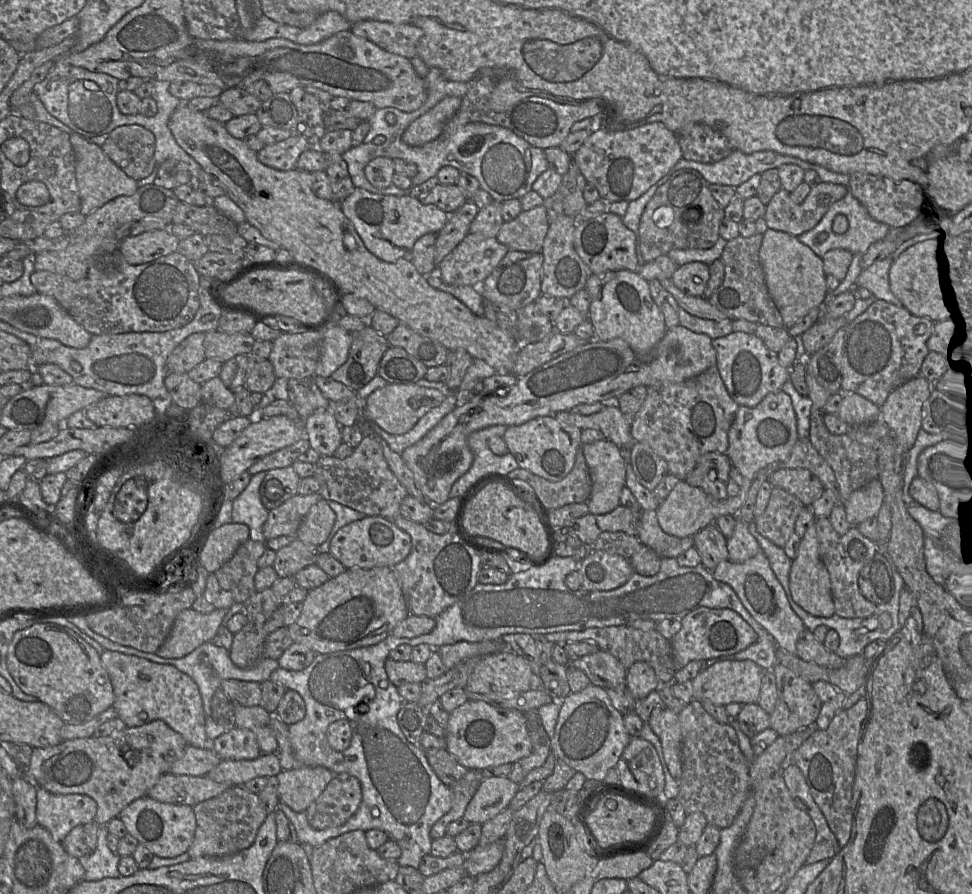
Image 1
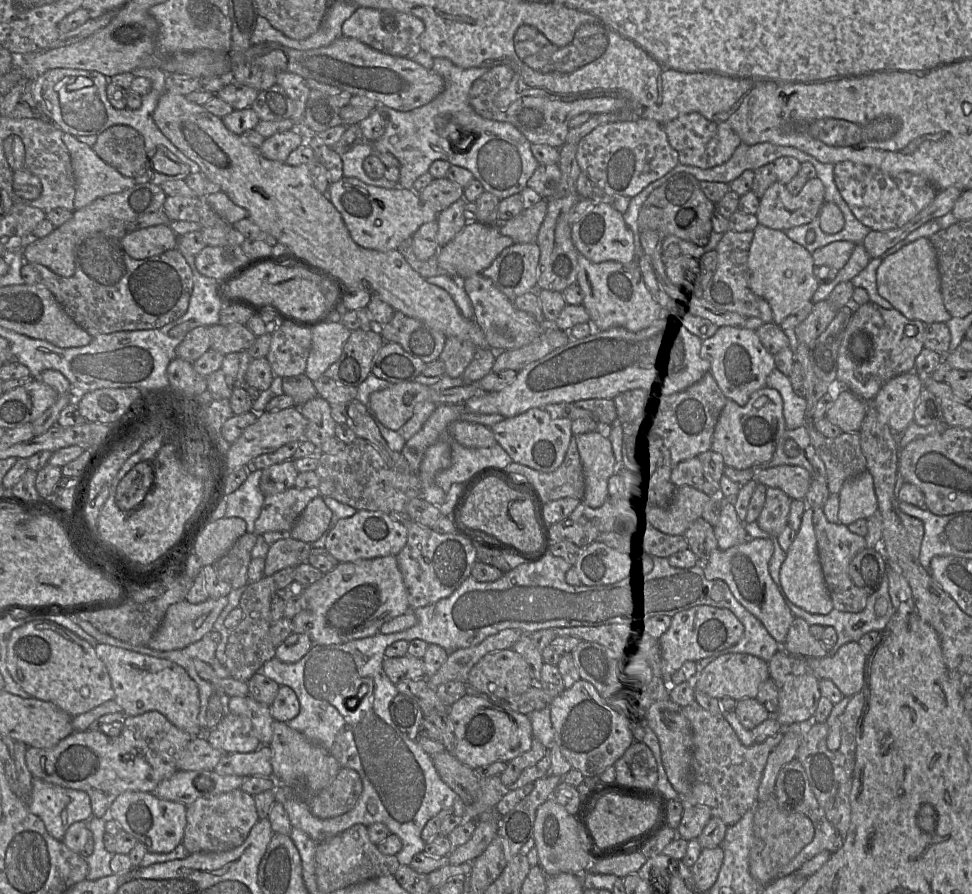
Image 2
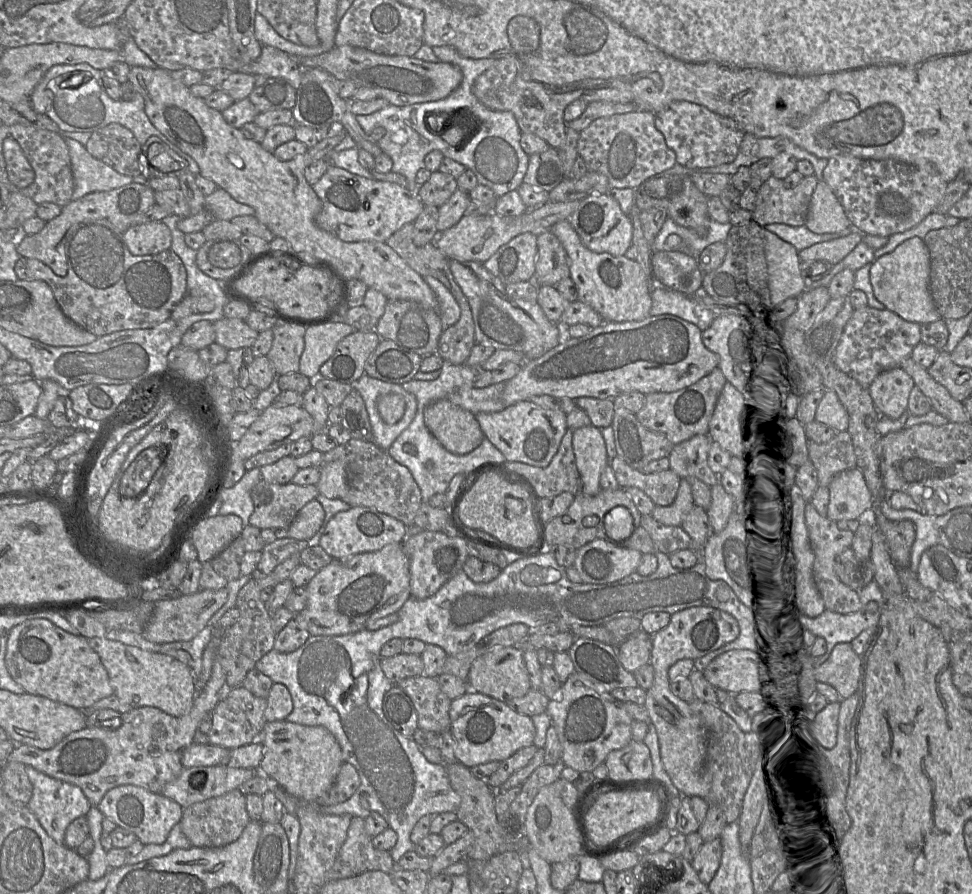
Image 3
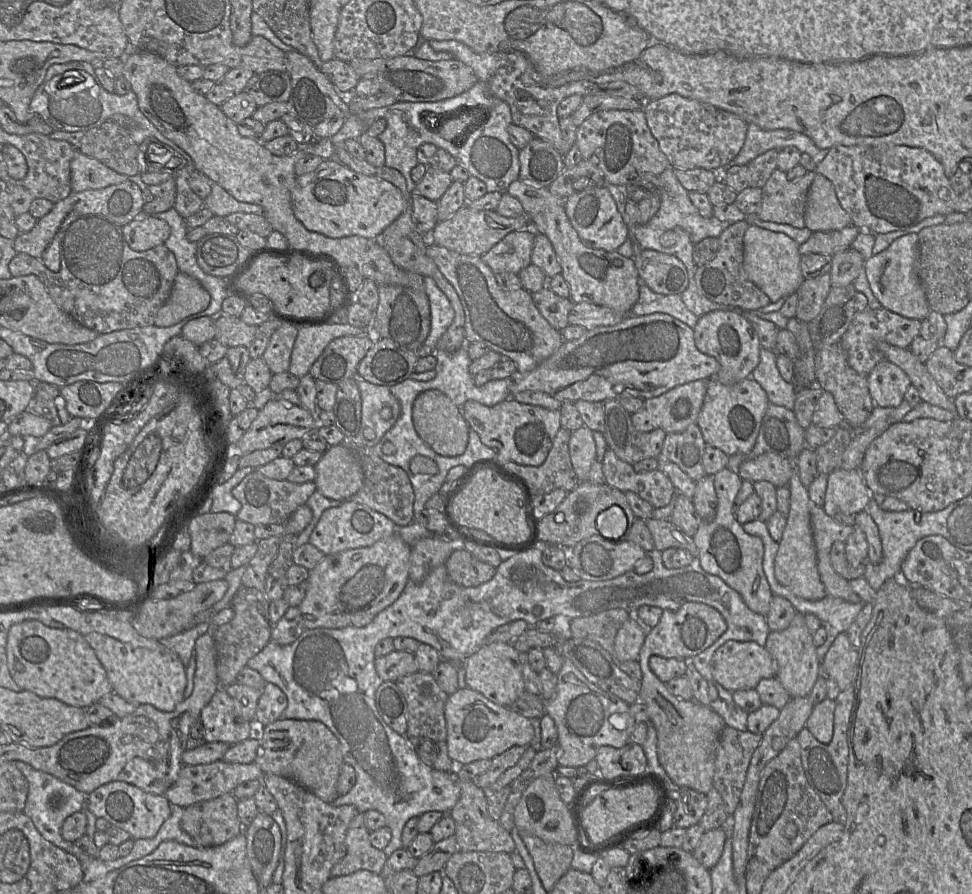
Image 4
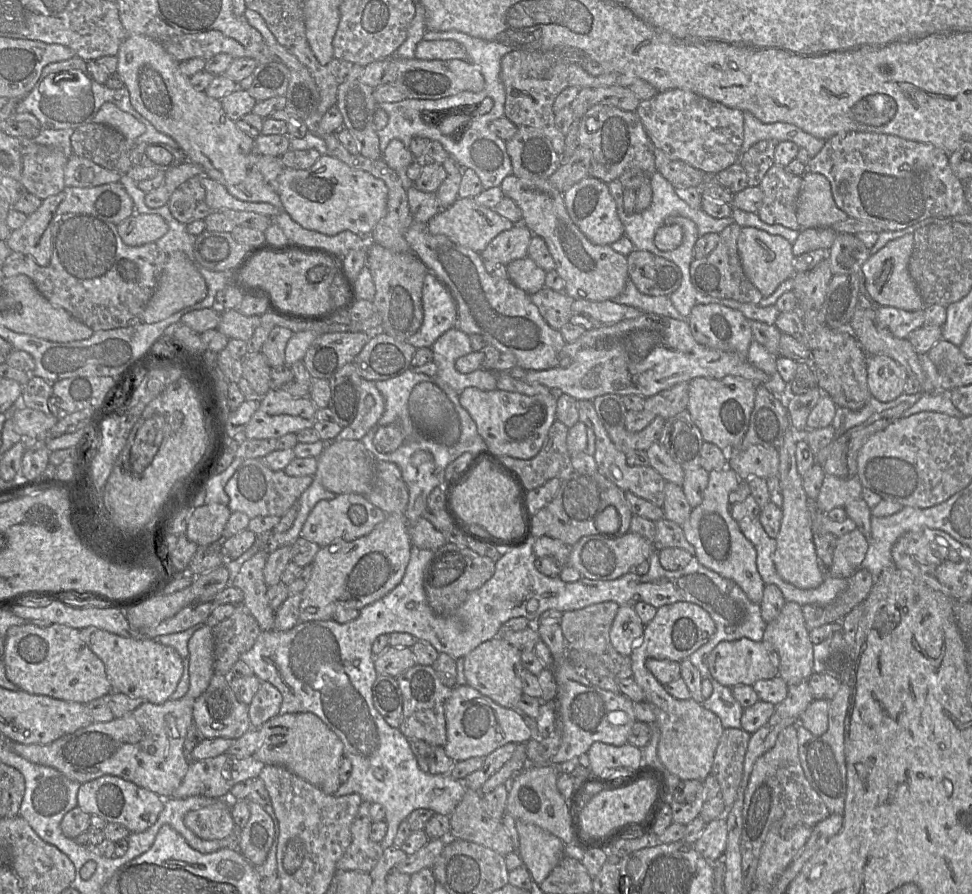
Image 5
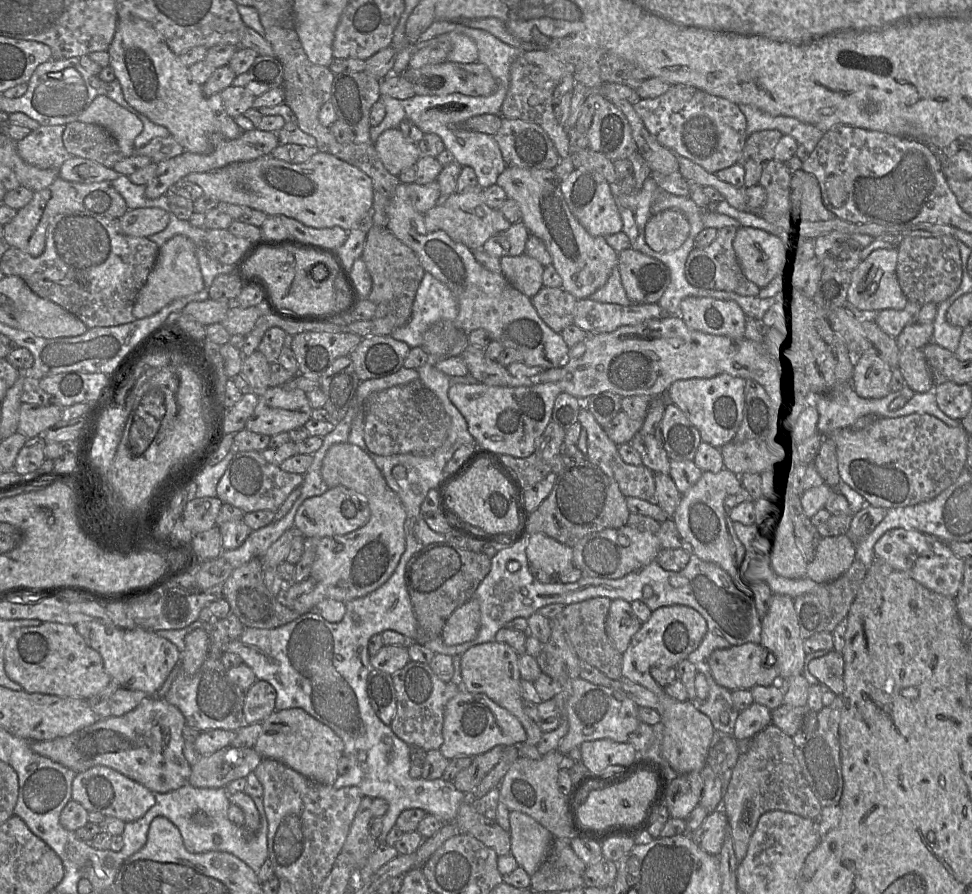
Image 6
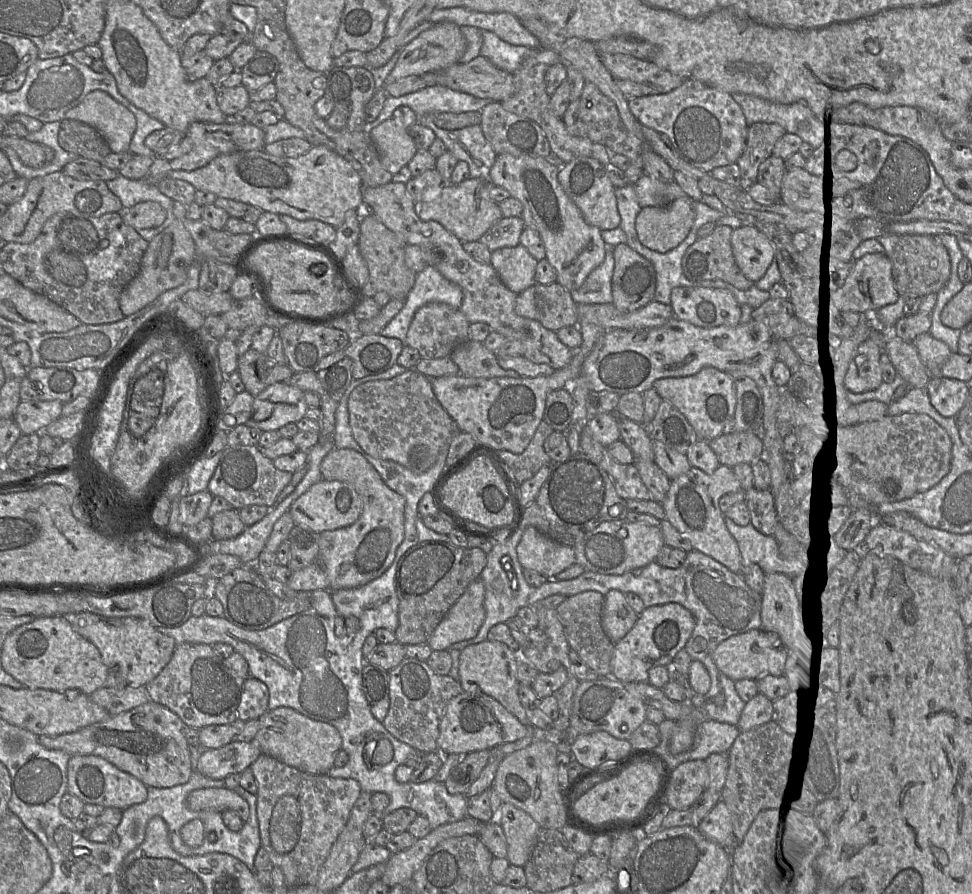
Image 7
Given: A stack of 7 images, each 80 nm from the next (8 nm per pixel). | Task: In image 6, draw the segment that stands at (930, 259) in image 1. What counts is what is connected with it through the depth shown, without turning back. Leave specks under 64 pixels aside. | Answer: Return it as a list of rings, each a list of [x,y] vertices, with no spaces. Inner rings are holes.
[[[896,246],[880,248],[863,259],[852,273],[847,292],[848,304],[867,314],[876,314],[884,309],[904,309],[908,300],[898,283],[896,275],[897,259],[898,250]]]

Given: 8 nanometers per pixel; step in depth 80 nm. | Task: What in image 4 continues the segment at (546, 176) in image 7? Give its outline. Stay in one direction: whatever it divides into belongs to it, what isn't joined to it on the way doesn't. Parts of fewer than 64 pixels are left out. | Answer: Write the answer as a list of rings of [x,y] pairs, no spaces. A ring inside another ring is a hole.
[[[517,179],[510,184],[506,193],[520,201],[525,215],[531,221],[532,229],[551,241],[562,268],[561,275],[569,285],[570,300],[573,303],[592,303],[625,316],[630,315],[632,307],[638,301],[642,284],[633,259],[616,251],[593,249],[585,245],[566,215],[564,200],[553,195],[548,188],[534,187]]]

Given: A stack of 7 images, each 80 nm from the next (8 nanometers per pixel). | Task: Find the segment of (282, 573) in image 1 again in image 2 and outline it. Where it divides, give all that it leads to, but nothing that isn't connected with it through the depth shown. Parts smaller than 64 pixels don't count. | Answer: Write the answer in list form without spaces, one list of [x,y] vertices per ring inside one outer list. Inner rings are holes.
[[[293,538],[281,539],[269,545],[265,557],[264,576],[271,576],[284,568],[306,563],[311,549],[309,543]]]

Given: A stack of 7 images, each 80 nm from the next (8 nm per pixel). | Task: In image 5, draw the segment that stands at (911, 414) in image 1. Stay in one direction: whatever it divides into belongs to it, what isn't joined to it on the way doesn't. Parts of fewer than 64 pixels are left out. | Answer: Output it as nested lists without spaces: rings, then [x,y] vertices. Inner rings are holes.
[[[885,356],[867,357],[867,380],[870,393],[879,402],[890,402],[905,391],[906,370]]]

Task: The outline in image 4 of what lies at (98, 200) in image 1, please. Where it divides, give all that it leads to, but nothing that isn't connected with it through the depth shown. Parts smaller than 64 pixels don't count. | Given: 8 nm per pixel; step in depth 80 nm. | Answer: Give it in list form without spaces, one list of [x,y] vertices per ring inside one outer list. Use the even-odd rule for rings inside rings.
[[[77,149],[70,163],[71,189],[73,192],[95,190],[129,180],[127,175],[119,174],[95,158]]]

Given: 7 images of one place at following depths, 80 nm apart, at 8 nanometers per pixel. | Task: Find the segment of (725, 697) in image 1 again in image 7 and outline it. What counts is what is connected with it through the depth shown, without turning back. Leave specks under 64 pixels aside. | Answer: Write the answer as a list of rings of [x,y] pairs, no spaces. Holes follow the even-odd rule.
[[[762,628],[726,639],[716,647],[712,656],[718,670],[734,682],[757,681],[769,675],[779,677],[784,672],[786,658],[787,651],[783,648],[778,635]]]

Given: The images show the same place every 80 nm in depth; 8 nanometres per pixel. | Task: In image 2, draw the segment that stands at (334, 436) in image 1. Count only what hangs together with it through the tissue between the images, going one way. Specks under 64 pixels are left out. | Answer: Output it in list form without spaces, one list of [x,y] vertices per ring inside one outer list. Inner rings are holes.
[[[317,396],[299,408],[307,420],[304,439],[319,449],[327,439],[335,436],[337,423],[331,416],[331,406],[324,398]]]

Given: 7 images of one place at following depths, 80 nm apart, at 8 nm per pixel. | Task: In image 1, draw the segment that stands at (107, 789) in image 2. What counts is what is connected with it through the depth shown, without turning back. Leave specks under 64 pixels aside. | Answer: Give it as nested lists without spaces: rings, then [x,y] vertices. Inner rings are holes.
[[[162,720],[127,727],[110,737],[63,740],[56,746],[33,748],[31,779],[37,787],[54,794],[88,795],[97,803],[94,821],[106,826],[133,801],[148,795],[159,778],[180,759],[188,744]]]

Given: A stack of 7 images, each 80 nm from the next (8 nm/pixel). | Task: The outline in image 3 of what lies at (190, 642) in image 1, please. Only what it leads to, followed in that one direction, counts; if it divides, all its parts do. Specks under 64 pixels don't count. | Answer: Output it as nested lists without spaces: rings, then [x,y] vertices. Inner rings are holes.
[[[226,587],[219,590],[200,589],[191,595],[155,602],[153,616],[141,635],[157,644],[189,641],[207,626],[210,618],[225,604],[227,596]]]

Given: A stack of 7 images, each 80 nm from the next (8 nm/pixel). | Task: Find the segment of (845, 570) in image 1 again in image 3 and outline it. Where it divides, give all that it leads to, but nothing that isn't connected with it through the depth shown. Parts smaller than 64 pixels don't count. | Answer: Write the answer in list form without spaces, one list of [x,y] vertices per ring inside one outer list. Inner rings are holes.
[[[806,502],[806,521],[809,538],[814,551],[813,577],[828,610],[848,614],[862,608],[858,592],[844,584],[835,573],[835,559],[845,549],[850,548],[854,532],[840,529],[836,521],[819,514],[811,502]]]

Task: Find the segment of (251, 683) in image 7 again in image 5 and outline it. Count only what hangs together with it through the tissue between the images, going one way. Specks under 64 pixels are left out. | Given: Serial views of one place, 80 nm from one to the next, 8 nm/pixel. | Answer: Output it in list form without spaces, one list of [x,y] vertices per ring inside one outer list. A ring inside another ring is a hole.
[[[261,682],[258,692],[249,705],[252,728],[260,728],[269,719],[279,715],[282,694],[269,682]]]

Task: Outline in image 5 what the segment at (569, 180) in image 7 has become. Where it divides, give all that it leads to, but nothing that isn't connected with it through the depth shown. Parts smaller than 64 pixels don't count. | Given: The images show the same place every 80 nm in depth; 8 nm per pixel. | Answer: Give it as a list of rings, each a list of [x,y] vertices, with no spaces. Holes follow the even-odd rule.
[[[587,177],[563,193],[567,212],[574,224],[594,244],[611,245],[625,235],[624,226],[618,216],[616,202],[608,184],[595,177]]]

